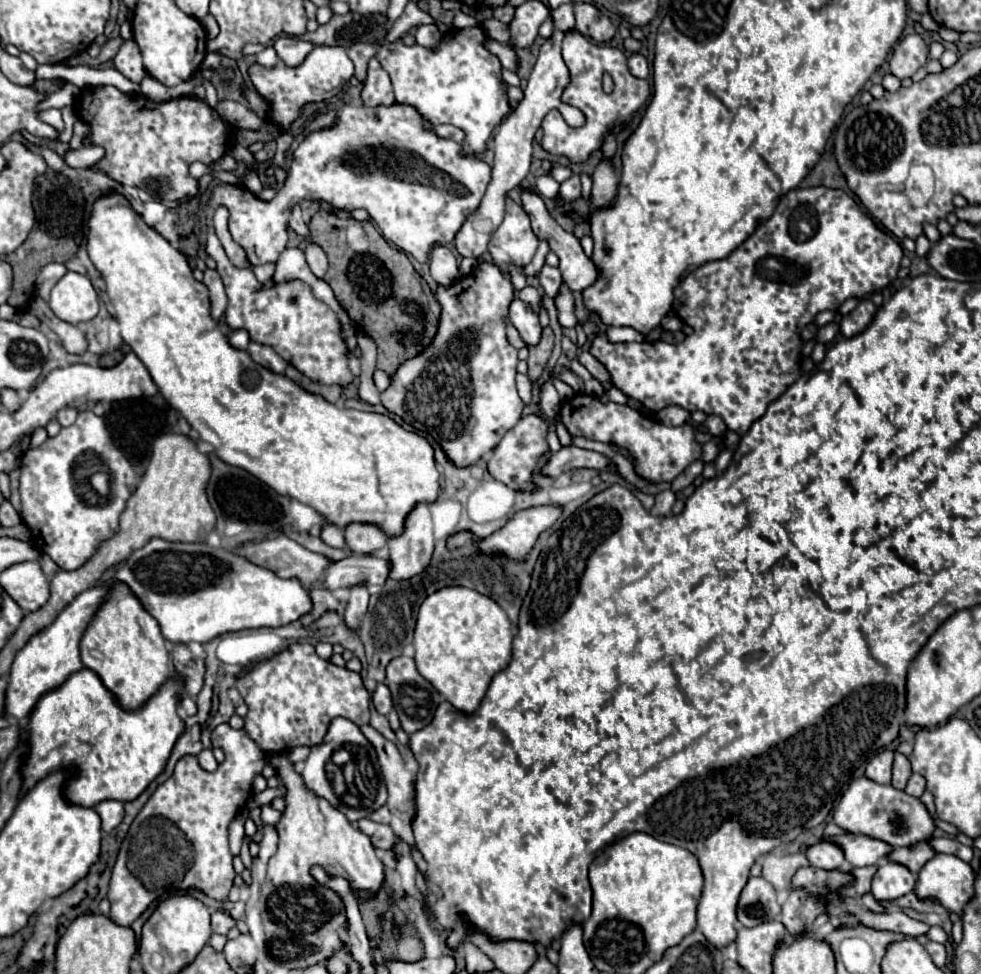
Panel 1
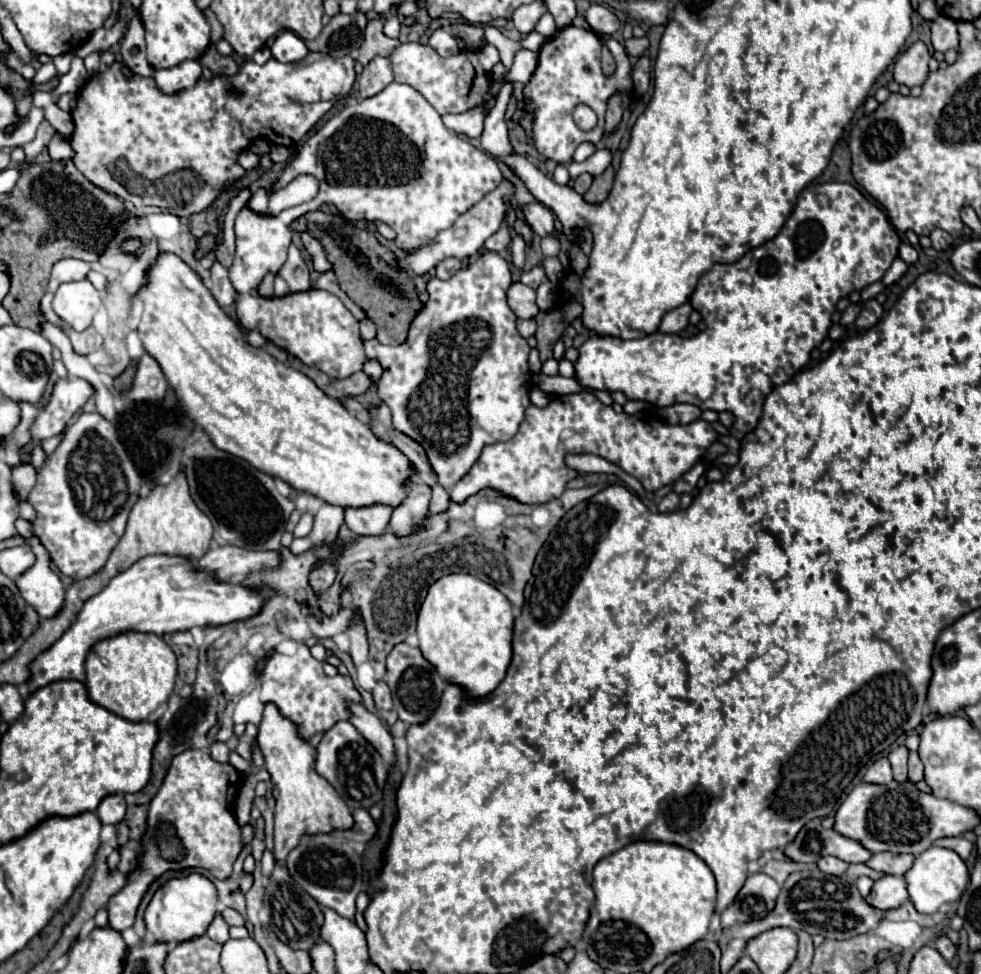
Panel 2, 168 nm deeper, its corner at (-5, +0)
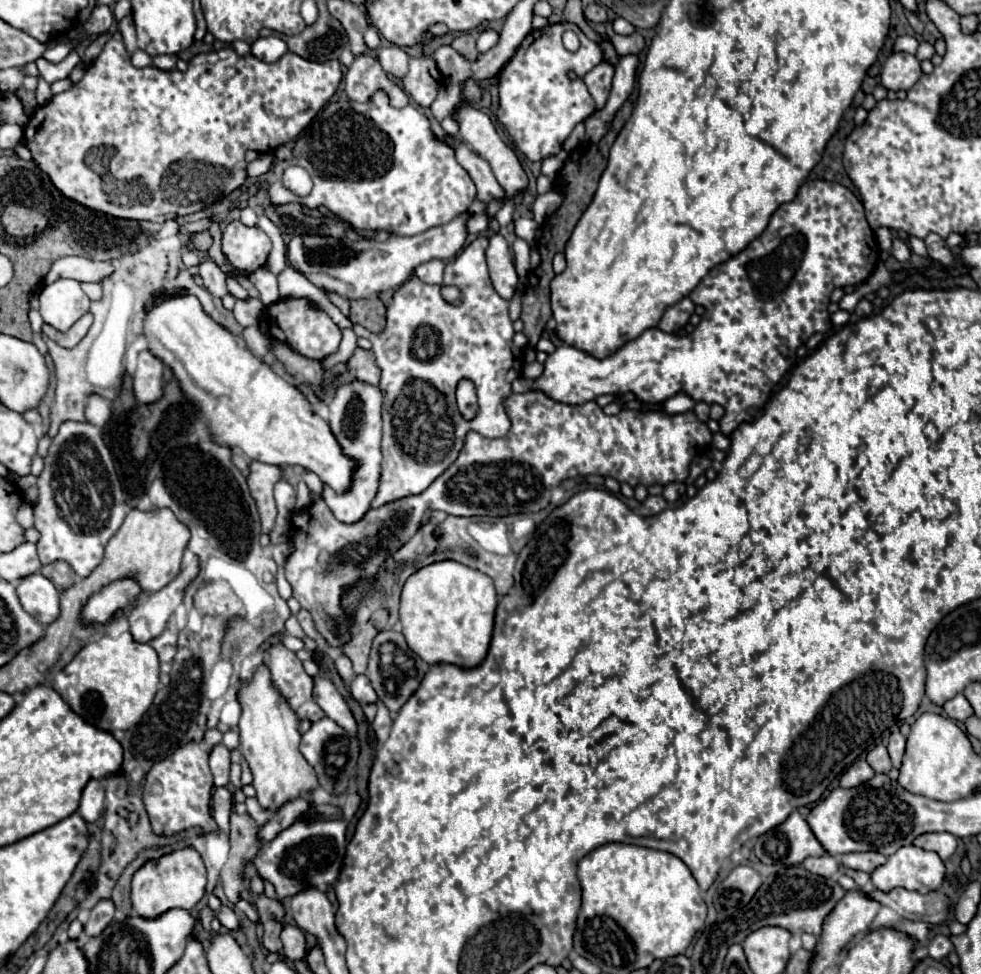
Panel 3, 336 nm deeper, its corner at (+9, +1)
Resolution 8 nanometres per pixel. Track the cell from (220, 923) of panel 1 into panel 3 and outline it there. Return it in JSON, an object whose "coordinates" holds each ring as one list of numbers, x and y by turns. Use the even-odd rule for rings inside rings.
{"coordinates":[[221,905,221,907,219,907,217,919,219,919,221,925,227,927,227,929,237,929,237,927,239,927,239,917,237,917,237,913,235,913,231,907,227,907,227,905]]}

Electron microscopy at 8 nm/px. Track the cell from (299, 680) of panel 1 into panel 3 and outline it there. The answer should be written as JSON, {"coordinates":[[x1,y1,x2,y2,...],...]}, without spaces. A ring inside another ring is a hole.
{"coordinates":[[277,643,265,651,263,663,271,671,271,685,285,697,299,719,315,723,325,717,323,709,313,701,313,677,305,673,303,663,293,651]]}

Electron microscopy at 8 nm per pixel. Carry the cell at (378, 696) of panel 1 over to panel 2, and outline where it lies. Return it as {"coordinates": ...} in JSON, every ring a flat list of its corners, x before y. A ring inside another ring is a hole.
{"coordinates":[[377,682,377,686,373,688,373,700,375,700,377,710,391,710,393,708,391,692,389,692,389,686,385,682]]}

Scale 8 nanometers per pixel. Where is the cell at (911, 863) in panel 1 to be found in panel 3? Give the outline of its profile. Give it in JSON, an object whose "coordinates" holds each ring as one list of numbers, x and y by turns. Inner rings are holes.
{"coordinates":[[867,851,867,853,847,853,847,855,843,855,843,861,841,861,841,863,843,863,845,867,849,867,849,869,873,873,873,869,881,867,885,861,887,861,885,855]]}

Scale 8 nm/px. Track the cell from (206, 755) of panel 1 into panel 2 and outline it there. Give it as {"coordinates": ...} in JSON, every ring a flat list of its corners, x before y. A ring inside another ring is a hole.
{"coordinates":[[215,742,213,746,211,746,211,756,217,760,217,762,221,762,221,764,225,764,225,762,229,762,229,744,225,744,225,742]]}

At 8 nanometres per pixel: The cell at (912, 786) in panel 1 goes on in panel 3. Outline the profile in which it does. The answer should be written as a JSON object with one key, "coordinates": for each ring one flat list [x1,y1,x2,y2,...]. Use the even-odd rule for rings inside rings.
{"coordinates":[[893,731,889,737,889,757,895,769,901,767,901,757,905,753,905,737,899,731]]}

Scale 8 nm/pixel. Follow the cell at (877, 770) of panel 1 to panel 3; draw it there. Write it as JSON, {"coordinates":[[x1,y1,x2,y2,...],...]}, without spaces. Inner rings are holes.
{"coordinates":[[859,759,859,761,855,761,855,763,843,773,843,777,841,777,841,787,857,787,857,785,869,781,873,775,875,775,875,773,873,773,871,765,869,765,865,759]]}

